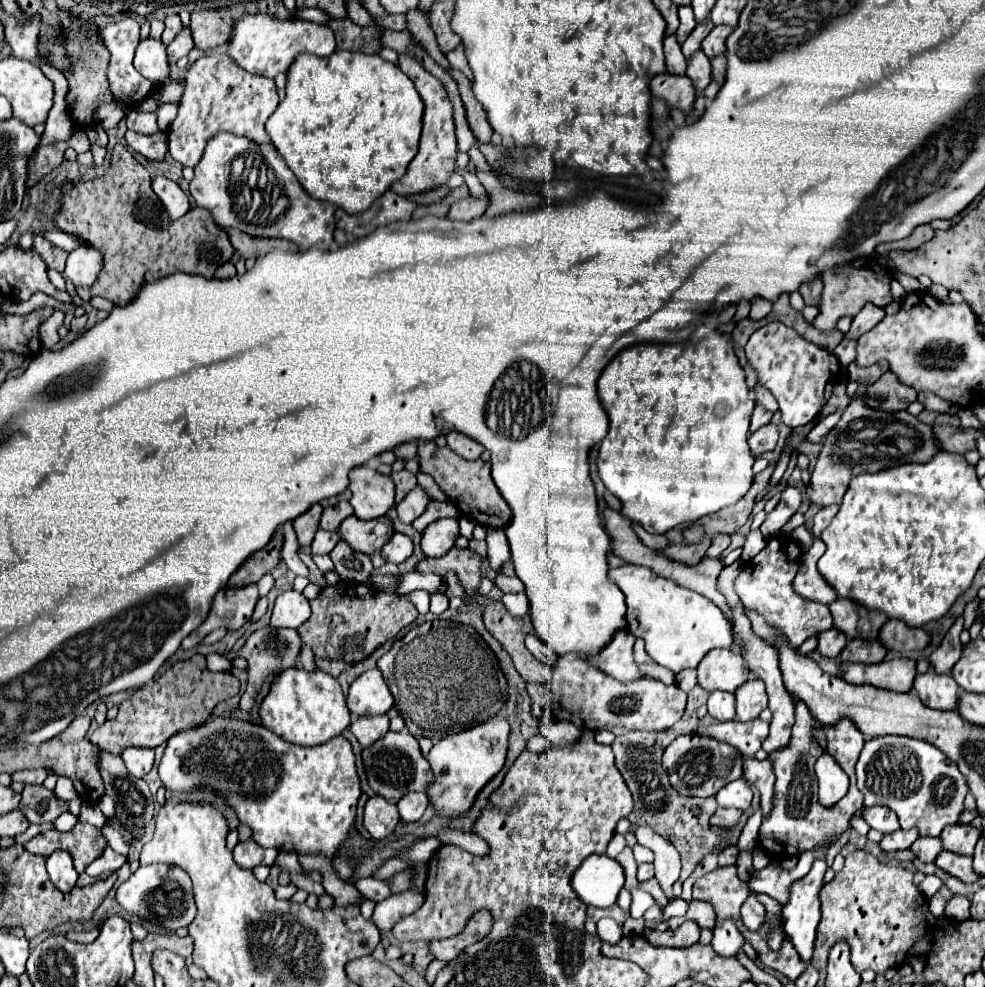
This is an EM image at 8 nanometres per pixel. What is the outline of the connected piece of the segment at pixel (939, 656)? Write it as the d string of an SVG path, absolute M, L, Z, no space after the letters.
M960 615L954 625L950 627L950 631L946 633L946 637L942 639L942 643L932 651L932 655L928 657L934 671L936 673L950 673L950 669L954 667L954 663L958 661L960 657L960 633L964 629L964 617Z

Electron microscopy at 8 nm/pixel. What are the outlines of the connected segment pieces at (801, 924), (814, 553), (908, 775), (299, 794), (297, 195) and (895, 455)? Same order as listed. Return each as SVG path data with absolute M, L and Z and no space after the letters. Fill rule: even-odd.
M824 859L814 861L810 873L790 885L790 889L788 889L788 901L782 907L784 931L786 931L788 939L792 941L792 945L796 947L796 951L802 957L804 963L808 963L812 959L812 953L814 953L816 927L818 927L818 921L820 921L820 901L818 901L818 893L820 893L820 887L824 885L824 871L826 871L826 861Z
M816 539L814 545L802 555L802 561L800 561L800 569L796 573L796 579L794 579L794 591L808 599L808 601L816 601L816 603L824 603L824 605L830 605L834 599L822 599L822 597L838 597L836 591L824 581L824 577L818 573L816 569L816 563L818 559L822 557L826 545L822 539Z
M882 735L866 741L856 763L856 777L866 807L890 807L898 813L902 829L916 825L922 837L938 837L946 825L958 823L968 793L966 779L954 761L932 743L904 735Z
M210 715L202 725L174 733L168 739L158 771L164 787L170 791L192 791L198 787L216 791L234 809L240 823L252 829L252 839L258 845L302 855L322 853L328 859L332 859L348 839L356 823L358 799L362 795L356 757L350 741L342 735L316 747L302 747L284 741L260 723L228 715Z
M218 133L206 145L200 163L194 167L194 179L190 181L190 195L198 207L212 213L220 227L234 227L254 237L282 237L310 249L320 245L322 251L334 247L334 211L336 207L328 201L318 201L306 195L294 173L282 161L282 157L270 145L256 145L232 133ZM254 167L254 171L252 171ZM252 171L252 189L262 189L262 183L270 183L270 197L262 197L262 205L254 209L254 215L244 213L236 207L236 199L242 205L242 187L246 187L248 173Z
M878 361L872 367L858 367L856 363L850 363L848 377L860 383L860 389L852 397L850 405L842 411L840 421L828 435L822 437L822 449L818 453L812 479L808 485L808 499L820 507L826 505L840 505L842 497L848 489L848 481L858 473L876 473L880 467L902 465L902 463L926 463L930 461L938 451L938 441L934 437L932 425L924 425L922 421L912 417L912 429L900 429L896 433L892 425L888 425L890 415L876 411L866 405L866 389L888 371L886 361Z

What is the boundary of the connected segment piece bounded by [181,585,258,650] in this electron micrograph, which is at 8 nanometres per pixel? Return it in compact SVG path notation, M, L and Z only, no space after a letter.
M256 585L240 589L222 589L214 597L206 621L182 640L181 648L187 650L199 645L206 635L218 627L228 627L230 631L240 629L250 619L256 601L258 601Z

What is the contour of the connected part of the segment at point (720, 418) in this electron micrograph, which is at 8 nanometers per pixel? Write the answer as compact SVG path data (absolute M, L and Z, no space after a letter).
M700 323L694 329L691 337L681 343L638 343L638 345L626 347L600 373L598 397L610 417L608 435L604 437L604 441L600 445L598 471L600 471L600 477L602 477L604 485L608 487L608 491L624 503L622 515L626 515L630 521L642 523L650 533L662 535L680 523L692 523L704 515L720 511L722 507L734 505L750 489L752 479L754 479L754 473L752 473L754 459L750 455L750 447L748 447L746 439L748 439L748 427L750 427L750 415L754 409L754 401L752 401L750 389L744 383L744 369L738 363L738 357L734 353L732 335L720 333L718 329L712 329L712 327L706 327L704 323Z

